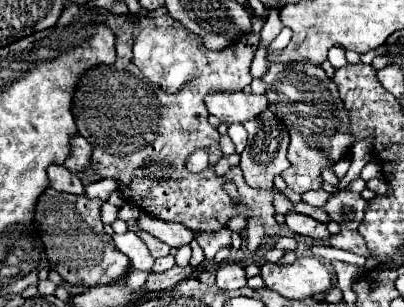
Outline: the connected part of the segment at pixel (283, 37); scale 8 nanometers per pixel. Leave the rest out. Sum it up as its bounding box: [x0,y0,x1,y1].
[267,28,291,54]

